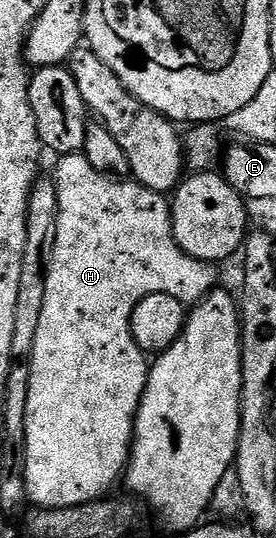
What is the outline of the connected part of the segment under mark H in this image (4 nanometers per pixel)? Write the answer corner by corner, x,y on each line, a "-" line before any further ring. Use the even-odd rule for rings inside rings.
78,153
76,155
62,155
56,160
57,162
57,175
55,174
55,182
57,185
57,197
59,199
58,217
57,217
57,236
55,237
55,249
53,250
53,256
49,258
49,272
45,274
45,284
47,285
47,293
43,297
43,313
39,317
39,329
35,333
35,345
33,346
33,352
31,357
27,360
29,365
29,392
27,393
27,417
25,418
25,453
23,456
23,474
25,476
25,494
28,502
32,504
34,508
50,507
51,509
67,509
71,505
83,505
84,503
90,503
96,499
102,498
106,494
105,491
113,482
120,480
125,474
125,468
129,466
129,450
133,448
133,426
137,420
137,410
141,404
141,398
145,392
145,386
147,385
147,377
149,376
150,364
147,362
146,352
142,351
141,347
135,340
133,340
133,334
131,333
131,317
133,311
139,305
139,301
143,301
148,295
170,295
176,299
184,301
189,305
196,305
214,290
218,286
217,283
217,270
218,268
212,263
205,263
201,259
191,257
187,253
183,253
183,249
179,249
179,245
175,241
173,236
173,213
171,210
171,203
168,198
162,192
152,191
147,189
141,183
136,181
126,181
121,177
114,177
111,175
104,175
99,173
95,169
91,169
91,165
85,159
84,154

